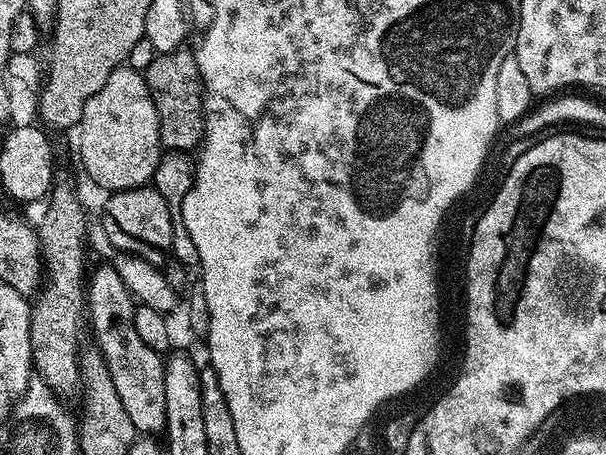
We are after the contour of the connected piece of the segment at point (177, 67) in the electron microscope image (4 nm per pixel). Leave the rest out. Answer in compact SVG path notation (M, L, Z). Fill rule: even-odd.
M184 47L175 49L172 53L161 53L155 56L153 63L145 71L149 95L153 99L153 107L157 107L157 123L159 124L159 144L164 150L174 151L177 153L187 153L188 151L198 150L203 140L203 82L199 79L199 68L195 63L195 54L190 48Z

